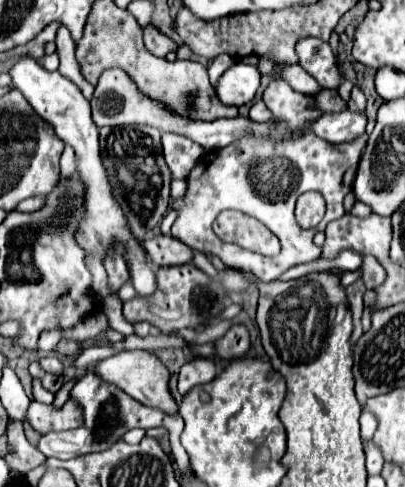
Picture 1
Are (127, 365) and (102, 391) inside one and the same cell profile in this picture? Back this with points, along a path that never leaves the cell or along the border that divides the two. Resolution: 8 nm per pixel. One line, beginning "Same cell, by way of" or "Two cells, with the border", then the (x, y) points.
Two cells, with the border (92, 368), (99, 374), (100, 379), (115, 384), (117, 388), (131, 395), (141, 404), (149, 408), (158, 408), (160, 411), (170, 415), (178, 413)

